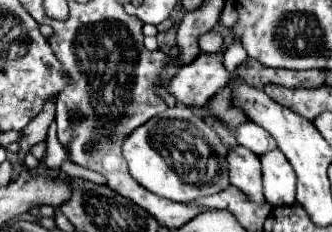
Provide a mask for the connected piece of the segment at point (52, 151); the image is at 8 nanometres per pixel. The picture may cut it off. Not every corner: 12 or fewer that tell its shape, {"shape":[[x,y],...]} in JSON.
{"shape":[[55,124],[49,126],[43,164],[59,168],[67,154],[57,142]]}

